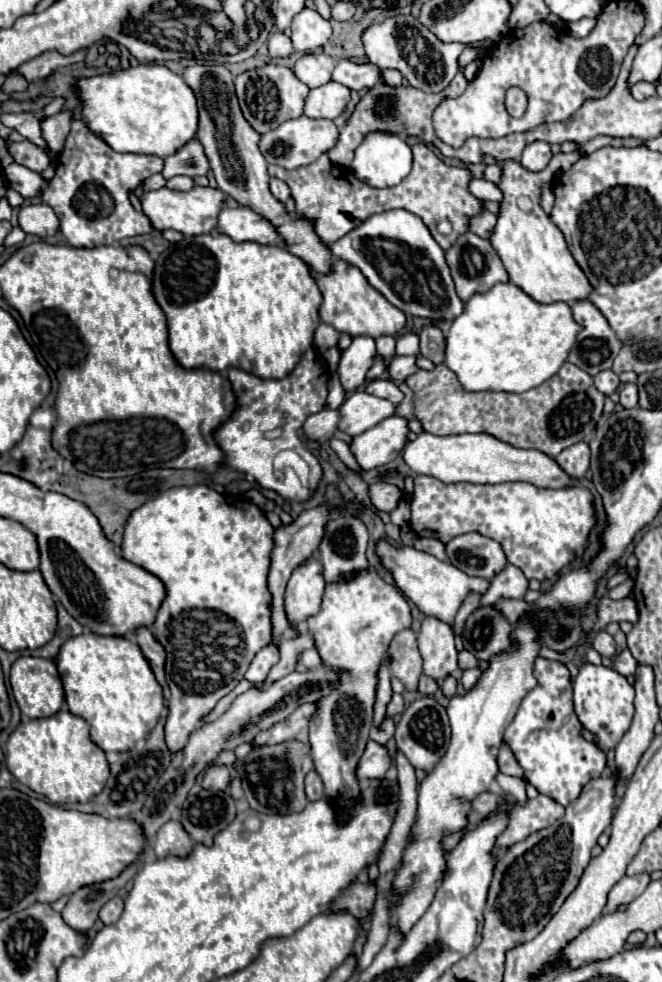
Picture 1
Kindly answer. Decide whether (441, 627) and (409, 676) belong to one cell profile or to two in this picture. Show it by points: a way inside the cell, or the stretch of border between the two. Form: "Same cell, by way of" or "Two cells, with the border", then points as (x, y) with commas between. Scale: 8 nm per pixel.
Two cells, with the border (416, 633), (417, 646), (422, 658), (422, 675)

